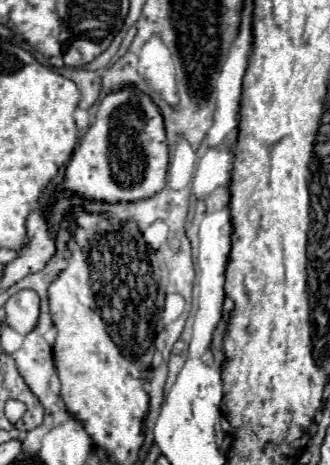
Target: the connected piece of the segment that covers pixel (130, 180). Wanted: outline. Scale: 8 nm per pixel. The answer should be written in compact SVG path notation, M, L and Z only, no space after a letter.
M134 87L106 95L98 105L94 125L80 141L66 169L62 187L90 201L138 201L166 185L168 143L164 123L152 99Z

